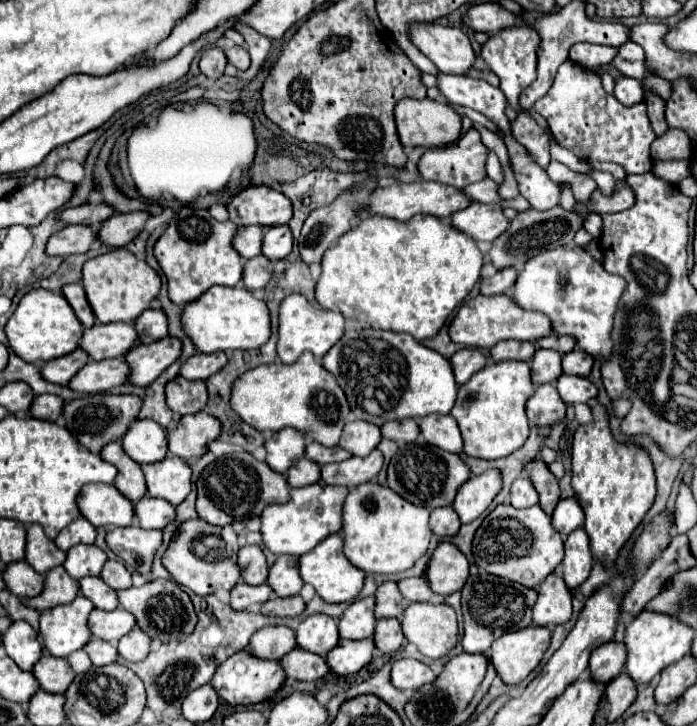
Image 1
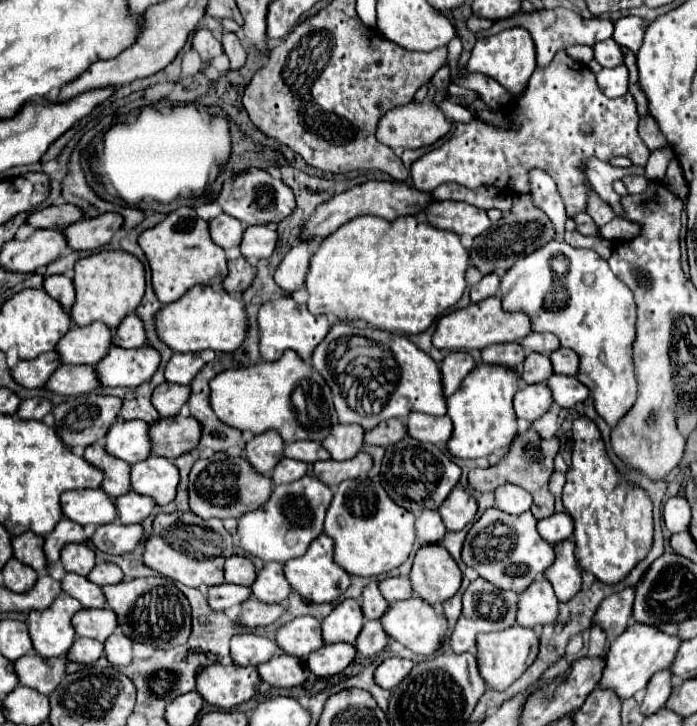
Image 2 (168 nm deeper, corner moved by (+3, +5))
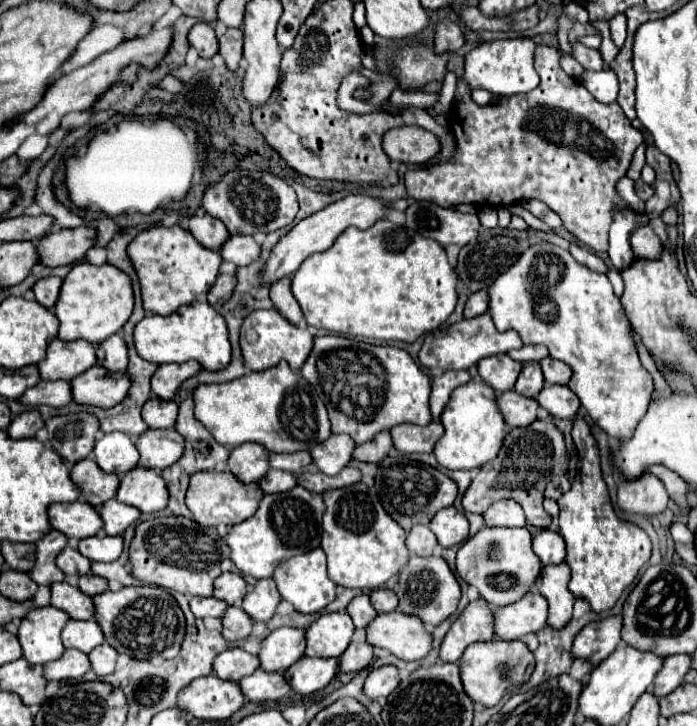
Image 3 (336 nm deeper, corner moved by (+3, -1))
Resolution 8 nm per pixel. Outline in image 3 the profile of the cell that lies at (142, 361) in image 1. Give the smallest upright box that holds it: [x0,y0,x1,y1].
[70,365,130,409]

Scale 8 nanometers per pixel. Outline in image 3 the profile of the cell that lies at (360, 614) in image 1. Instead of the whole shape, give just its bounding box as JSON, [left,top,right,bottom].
[304,611,354,657]

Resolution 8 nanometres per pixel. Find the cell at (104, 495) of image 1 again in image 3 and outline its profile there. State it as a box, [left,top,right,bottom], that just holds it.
[48,499,102,541]

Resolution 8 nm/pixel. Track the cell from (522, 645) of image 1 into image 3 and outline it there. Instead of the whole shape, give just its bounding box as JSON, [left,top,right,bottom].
[458,639,534,707]

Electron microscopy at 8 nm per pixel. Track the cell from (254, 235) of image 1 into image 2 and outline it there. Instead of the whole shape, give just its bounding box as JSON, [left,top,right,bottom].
[210,213,244,249]

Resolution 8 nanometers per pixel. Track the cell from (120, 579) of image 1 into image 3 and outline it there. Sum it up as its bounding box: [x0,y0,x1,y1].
[78,575,108,595]

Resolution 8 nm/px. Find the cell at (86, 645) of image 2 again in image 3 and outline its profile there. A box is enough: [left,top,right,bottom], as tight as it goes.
[44,649,90,683]

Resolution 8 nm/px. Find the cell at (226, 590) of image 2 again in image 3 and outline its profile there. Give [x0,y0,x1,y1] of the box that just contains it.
[190,597,226,617]

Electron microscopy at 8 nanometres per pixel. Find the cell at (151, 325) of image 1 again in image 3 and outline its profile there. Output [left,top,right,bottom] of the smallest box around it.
[96,335,128,373]

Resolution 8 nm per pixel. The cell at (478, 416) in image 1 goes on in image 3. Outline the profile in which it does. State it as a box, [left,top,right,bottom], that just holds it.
[432,381,506,471]

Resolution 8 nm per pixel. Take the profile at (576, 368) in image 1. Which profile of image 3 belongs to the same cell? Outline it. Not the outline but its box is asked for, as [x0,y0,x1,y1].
[540,357,570,385]

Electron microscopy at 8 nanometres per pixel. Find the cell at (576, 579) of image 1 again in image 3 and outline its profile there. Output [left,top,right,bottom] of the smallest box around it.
[536,563,574,631]

